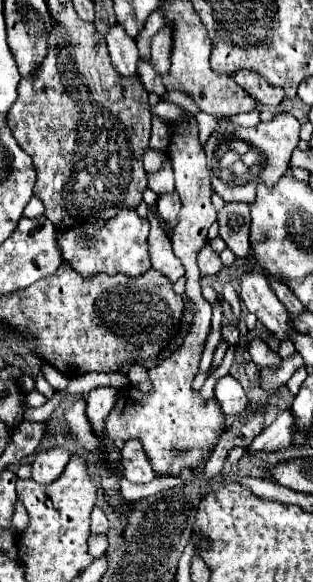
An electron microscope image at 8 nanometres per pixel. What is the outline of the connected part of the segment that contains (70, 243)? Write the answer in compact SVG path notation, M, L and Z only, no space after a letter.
M122 209L114 219L106 221L106 223L102 223L102 225L88 225L88 227L82 227L82 225L80 225L80 227L74 227L74 229L66 231L66 235L62 235L62 239L58 239L58 235L56 235L56 241L58 241L58 247L60 247L60 251L62 251L64 261L68 261L74 269L82 269L82 275L90 275L90 277L92 277L92 275L96 275L96 273L108 273L108 275L124 273L124 275L130 275L130 277L138 277L138 275L142 275L142 273L146 273L146 271L150 269L150 259L148 259L148 229L150 229L150 223L148 223L146 219L140 219L134 209Z

